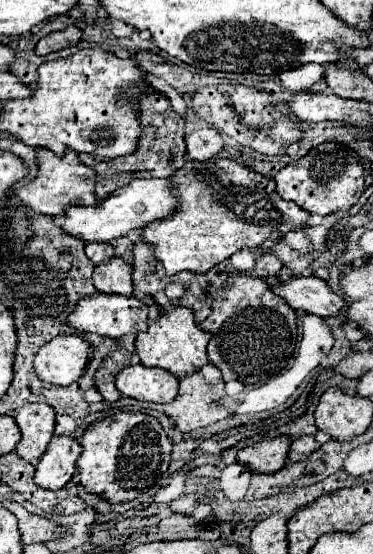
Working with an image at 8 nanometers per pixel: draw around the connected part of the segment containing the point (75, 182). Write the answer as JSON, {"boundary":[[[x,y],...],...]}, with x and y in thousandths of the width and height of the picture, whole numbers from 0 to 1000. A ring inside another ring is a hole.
{"boundary":[[[99,271],[105,285],[105,318],[78,329],[67,339],[46,343],[46,354],[94,383],[115,383],[131,390],[164,390],[190,372],[255,372],[255,307],[217,296],[212,278],[185,271],[174,282],[153,282],[131,271]]]}

